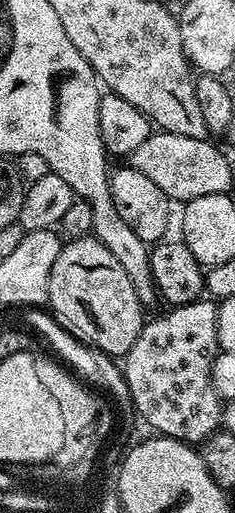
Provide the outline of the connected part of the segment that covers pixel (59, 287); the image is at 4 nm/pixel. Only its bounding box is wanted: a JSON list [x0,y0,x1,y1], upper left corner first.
[47,237,146,357]

